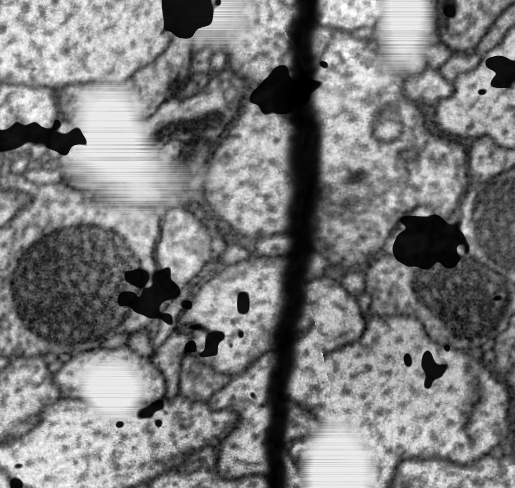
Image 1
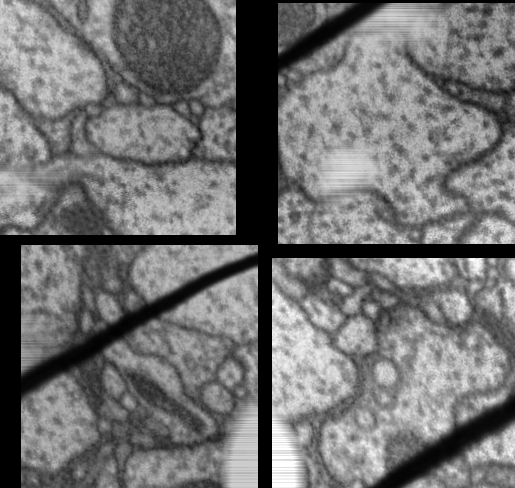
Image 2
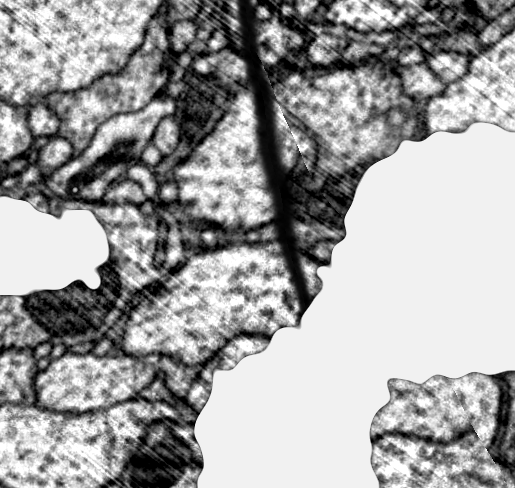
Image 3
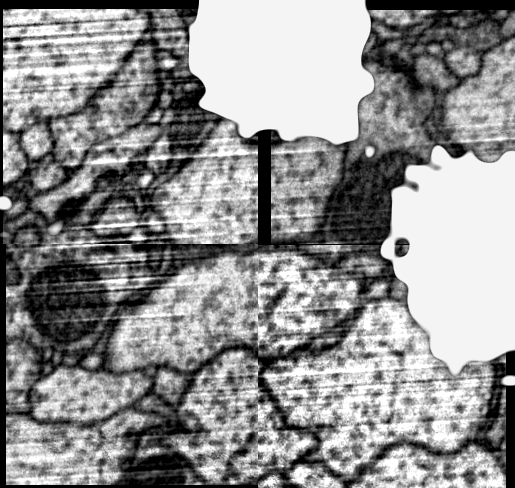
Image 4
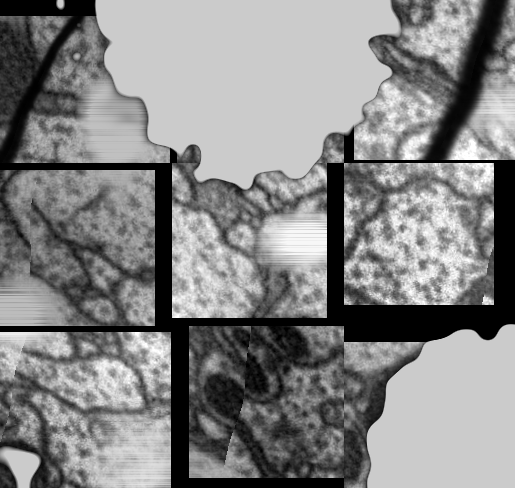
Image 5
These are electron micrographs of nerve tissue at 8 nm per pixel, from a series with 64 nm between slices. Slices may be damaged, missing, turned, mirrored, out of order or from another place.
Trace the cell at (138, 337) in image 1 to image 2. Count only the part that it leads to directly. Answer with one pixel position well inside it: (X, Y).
(125, 94)

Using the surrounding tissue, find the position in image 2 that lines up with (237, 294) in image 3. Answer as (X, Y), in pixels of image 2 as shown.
(0, 37)

